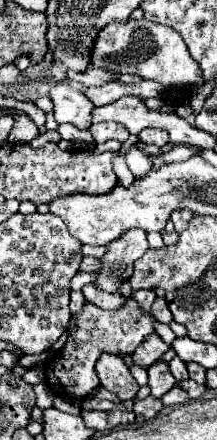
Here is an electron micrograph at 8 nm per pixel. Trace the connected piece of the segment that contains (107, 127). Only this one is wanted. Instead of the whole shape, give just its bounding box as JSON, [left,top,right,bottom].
[90,122,128,144]

